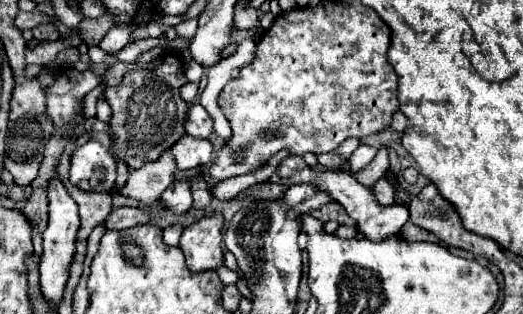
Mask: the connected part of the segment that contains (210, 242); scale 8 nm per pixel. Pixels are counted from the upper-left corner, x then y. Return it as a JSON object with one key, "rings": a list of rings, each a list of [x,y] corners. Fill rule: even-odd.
{"rings":[[[211,215],[183,229],[181,235],[181,251],[185,253],[187,267],[193,273],[217,269],[223,265],[223,217]]]}

